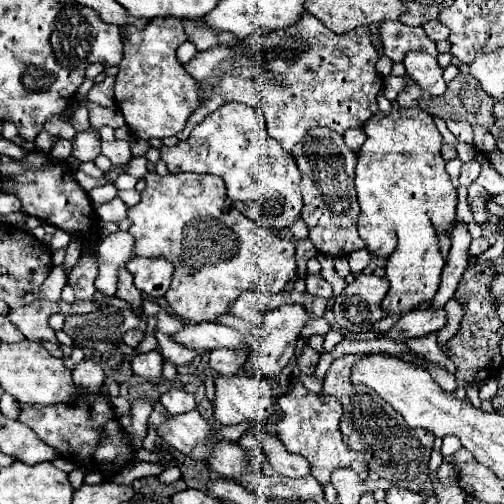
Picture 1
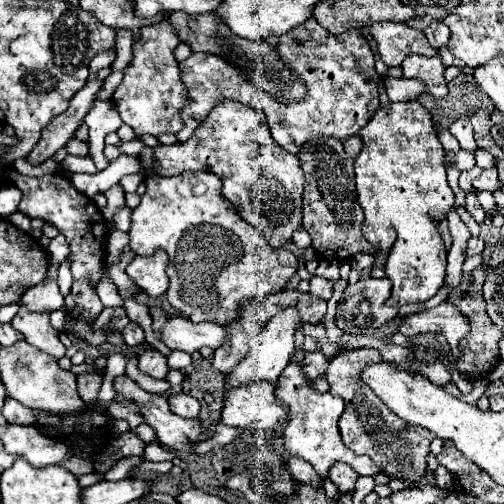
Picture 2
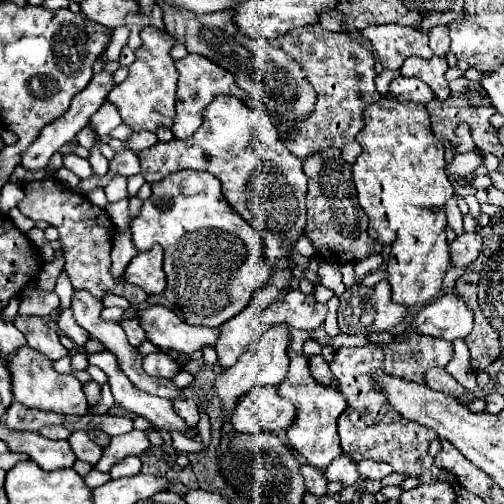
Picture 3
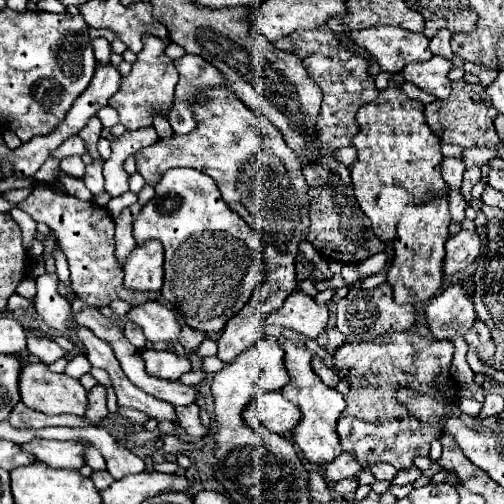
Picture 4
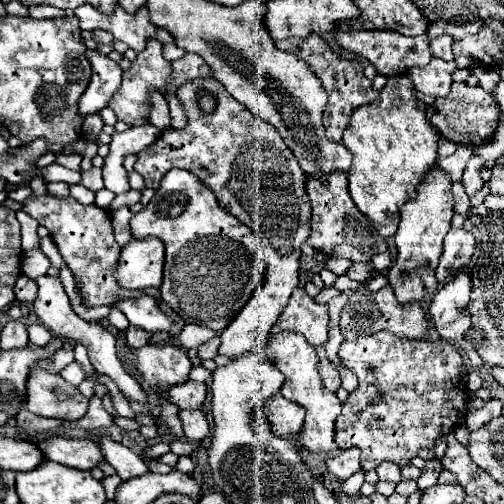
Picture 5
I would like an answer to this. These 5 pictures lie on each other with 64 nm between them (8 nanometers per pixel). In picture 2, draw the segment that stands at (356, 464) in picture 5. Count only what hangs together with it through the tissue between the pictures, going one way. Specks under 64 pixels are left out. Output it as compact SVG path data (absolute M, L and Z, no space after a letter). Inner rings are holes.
M334 464L332 472L328 472L328 478L338 486L340 492L352 492L358 474L348 464Z

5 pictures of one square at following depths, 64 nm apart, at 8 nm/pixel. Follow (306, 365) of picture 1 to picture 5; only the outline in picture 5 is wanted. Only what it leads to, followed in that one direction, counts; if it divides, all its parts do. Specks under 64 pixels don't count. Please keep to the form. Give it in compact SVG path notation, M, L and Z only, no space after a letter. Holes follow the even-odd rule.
M330 362L320 364L320 376L322 376L322 380L324 380L324 386L326 386L328 390L332 390L332 392L336 392L336 390L340 388L340 384L342 384L338 368L336 368L334 364L330 364Z

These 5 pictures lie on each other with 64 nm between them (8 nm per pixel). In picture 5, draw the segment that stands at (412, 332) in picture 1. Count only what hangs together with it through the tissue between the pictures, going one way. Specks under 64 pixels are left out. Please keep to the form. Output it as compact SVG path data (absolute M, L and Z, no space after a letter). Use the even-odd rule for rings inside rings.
M462 272L456 274L448 284L444 284L432 304L430 304L430 316L438 330L438 334L448 342L460 342L464 340L466 330L470 328L470 312L468 302L472 294L472 280L470 274Z

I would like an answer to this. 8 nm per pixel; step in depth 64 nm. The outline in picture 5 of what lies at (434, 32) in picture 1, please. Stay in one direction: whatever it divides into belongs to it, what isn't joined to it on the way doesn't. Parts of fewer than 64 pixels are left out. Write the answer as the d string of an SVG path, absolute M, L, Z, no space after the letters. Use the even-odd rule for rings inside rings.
M444 34L444 36L438 36L438 38L430 40L430 52L432 52L432 56L442 58L442 60L454 60L452 38L448 34Z

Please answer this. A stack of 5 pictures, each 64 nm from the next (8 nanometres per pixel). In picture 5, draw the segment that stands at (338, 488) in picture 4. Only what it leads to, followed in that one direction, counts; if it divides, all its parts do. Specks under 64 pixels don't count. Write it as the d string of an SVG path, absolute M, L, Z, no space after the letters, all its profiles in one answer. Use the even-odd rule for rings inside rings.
M360 470L360 472L356 472L356 474L352 474L348 480L344 480L342 482L342 486L340 486L340 490L344 492L344 494L358 494L360 492L360 488L362 488L362 484L364 484L364 470Z

